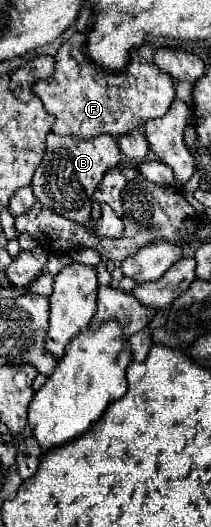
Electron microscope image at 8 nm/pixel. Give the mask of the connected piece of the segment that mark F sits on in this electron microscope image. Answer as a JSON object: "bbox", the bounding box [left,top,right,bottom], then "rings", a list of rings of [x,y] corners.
{"bbox":[32,33,176,139],"rings":[[[86,33],[72,35],[56,53],[56,67],[50,83],[38,81],[32,87],[34,95],[42,99],[48,113],[56,117],[52,127],[54,135],[94,139],[106,133],[120,137],[138,129],[150,119],[166,115],[170,103],[176,97],[174,83],[168,75],[158,71],[150,45],[132,51],[128,69],[122,73],[108,73],[92,65],[92,61],[82,51],[84,43]]]}

